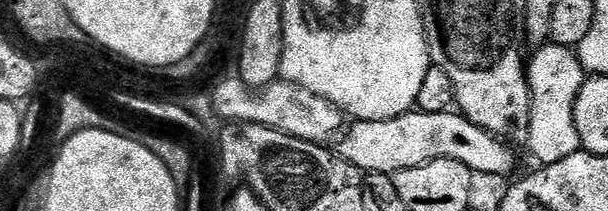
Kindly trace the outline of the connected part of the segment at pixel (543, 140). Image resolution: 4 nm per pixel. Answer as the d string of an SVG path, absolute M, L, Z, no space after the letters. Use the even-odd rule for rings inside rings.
M549 43L533 53L526 65L528 94L532 97L526 148L540 161L536 163L545 166L581 152L578 127L574 127L574 103L586 74L576 49Z

